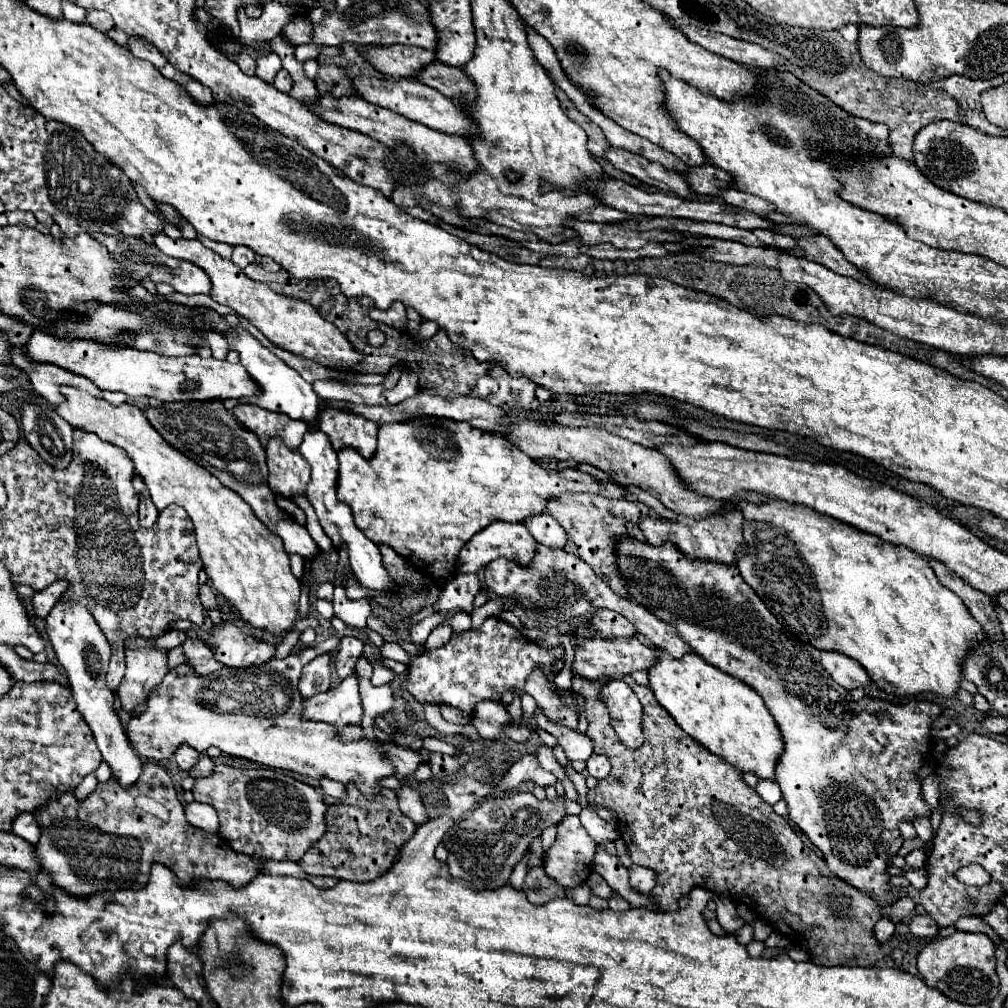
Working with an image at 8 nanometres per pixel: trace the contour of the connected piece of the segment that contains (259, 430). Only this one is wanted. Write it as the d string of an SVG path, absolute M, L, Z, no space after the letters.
M254 404L236 406L234 416L240 418L240 422L244 426L248 426L248 430L252 430L260 438L262 446L266 446L266 442L270 438L278 436L286 442L286 446L296 450L302 442L304 432L308 430L308 426L300 420L292 420L280 412L268 412L260 406L254 406Z

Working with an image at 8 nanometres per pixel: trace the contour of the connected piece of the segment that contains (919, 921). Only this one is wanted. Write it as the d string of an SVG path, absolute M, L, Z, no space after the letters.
M914 916L908 924L908 930L918 938L934 938L938 934L938 926L930 916Z

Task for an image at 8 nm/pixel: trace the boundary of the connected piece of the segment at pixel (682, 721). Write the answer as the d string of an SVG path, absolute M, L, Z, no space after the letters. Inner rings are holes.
M654 648L658 658L648 668L650 688L676 720L676 724L710 752L722 756L738 770L752 770L758 778L774 778L776 758L782 752L782 738L774 718L768 714L762 698L738 678L722 674L712 664L704 662L698 654L684 654L680 660L672 658L666 650Z

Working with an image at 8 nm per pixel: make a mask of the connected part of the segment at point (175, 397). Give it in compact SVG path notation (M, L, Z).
M36 330L28 346L24 348L24 356L30 362L48 362L56 364L74 374L86 376L96 386L108 392L124 392L126 396L154 396L160 402L180 402L180 400L212 400L212 398L242 398L256 394L256 384L242 364L220 362L216 358L200 358L200 356L184 356L172 358L156 352L136 350L136 348L116 348L96 340L70 340L58 338L48 332Z

